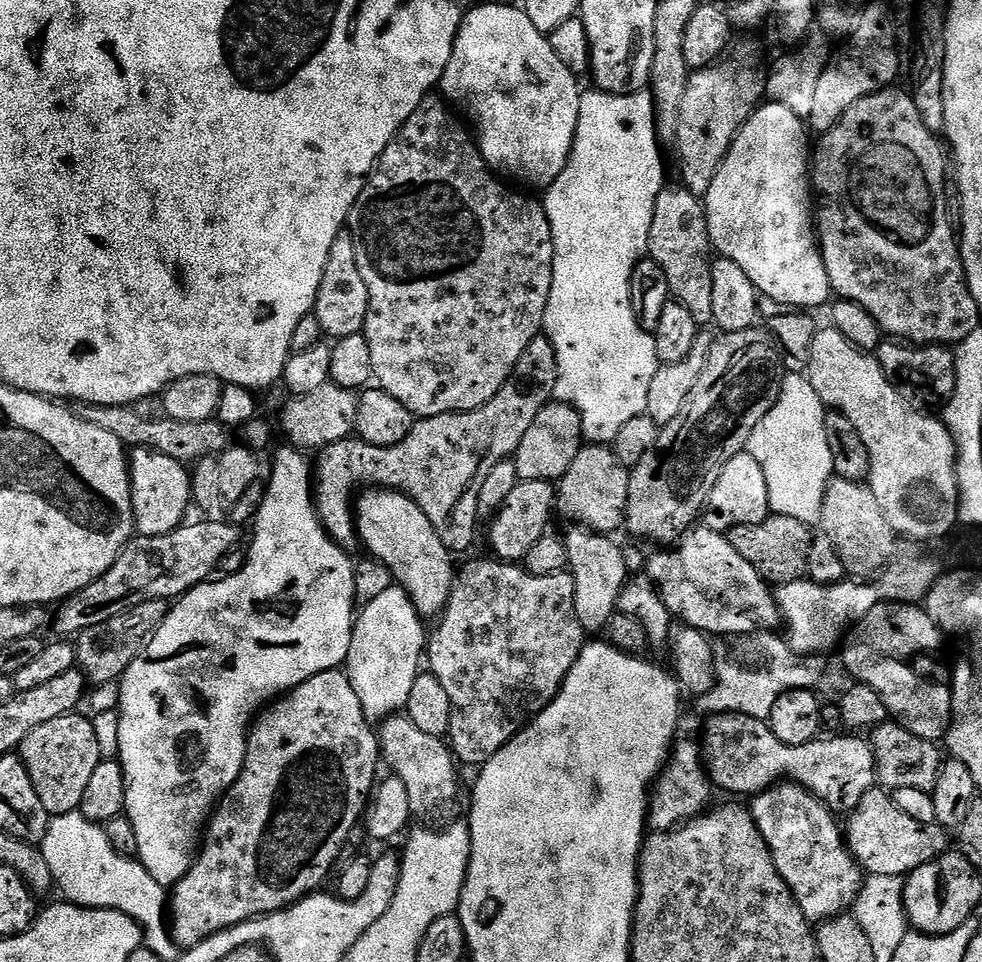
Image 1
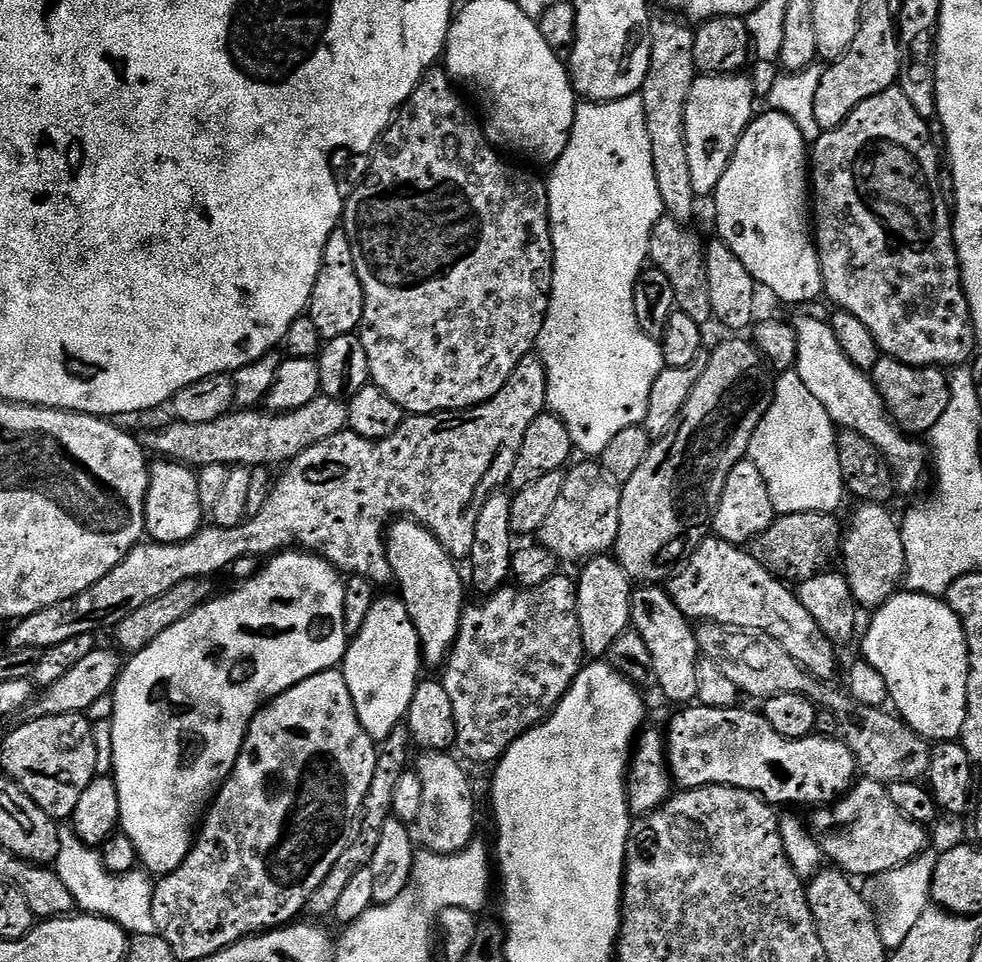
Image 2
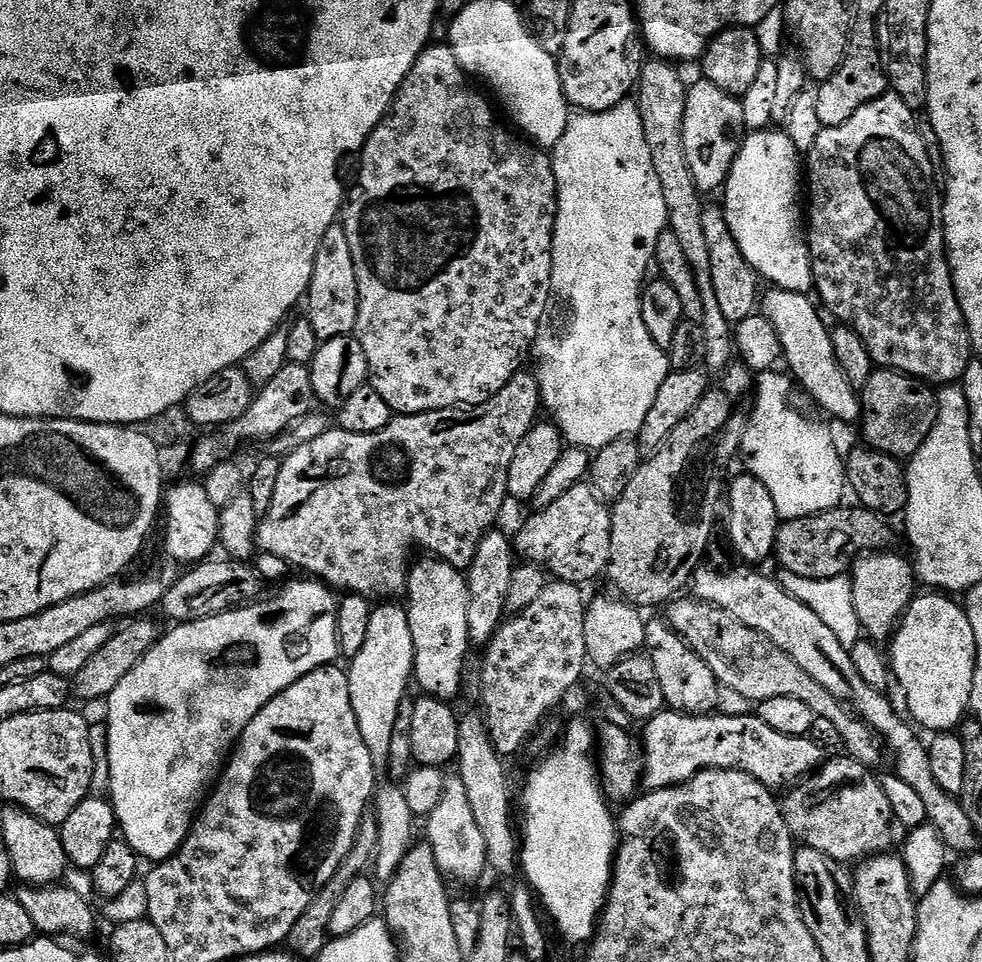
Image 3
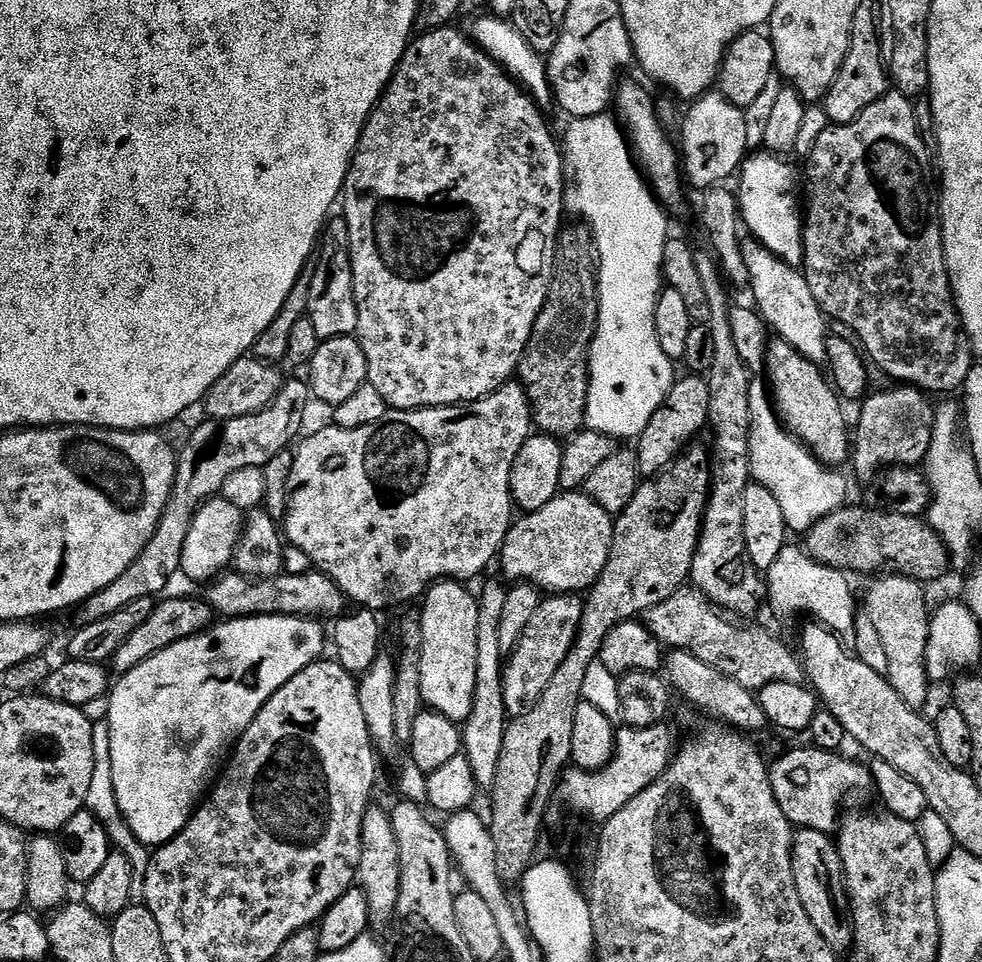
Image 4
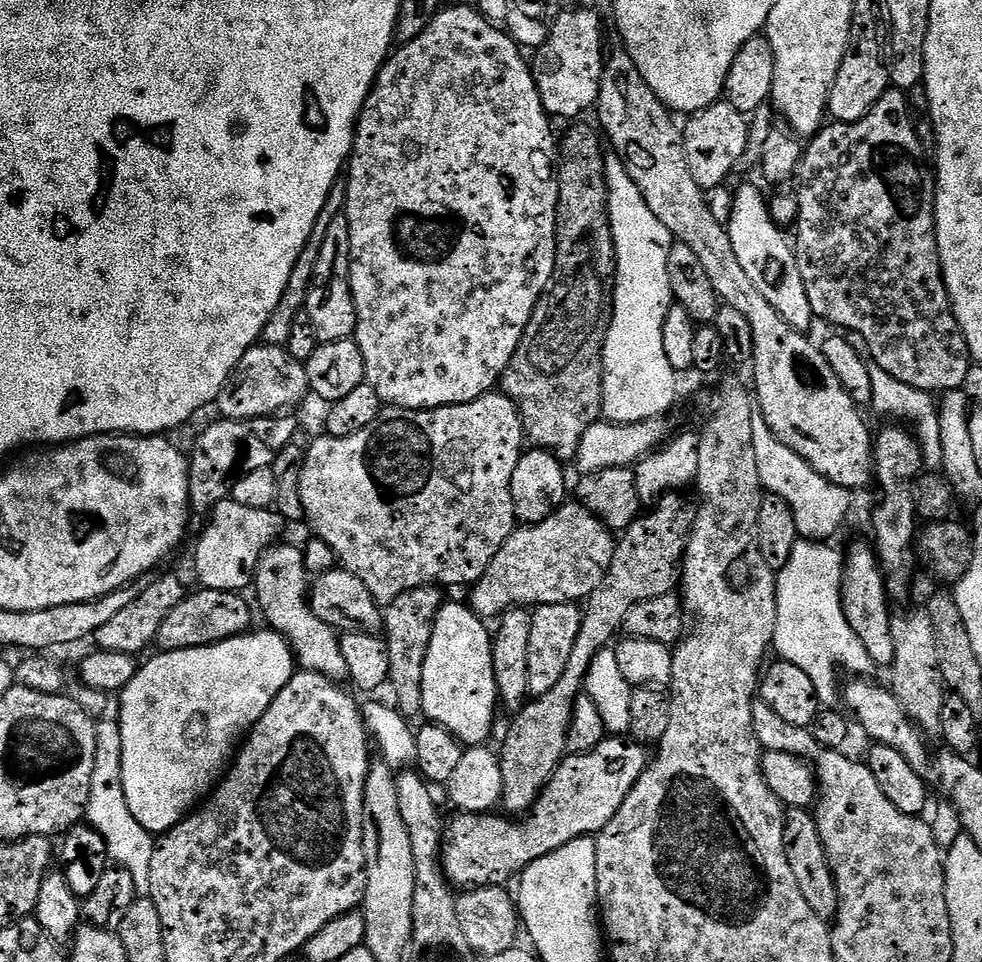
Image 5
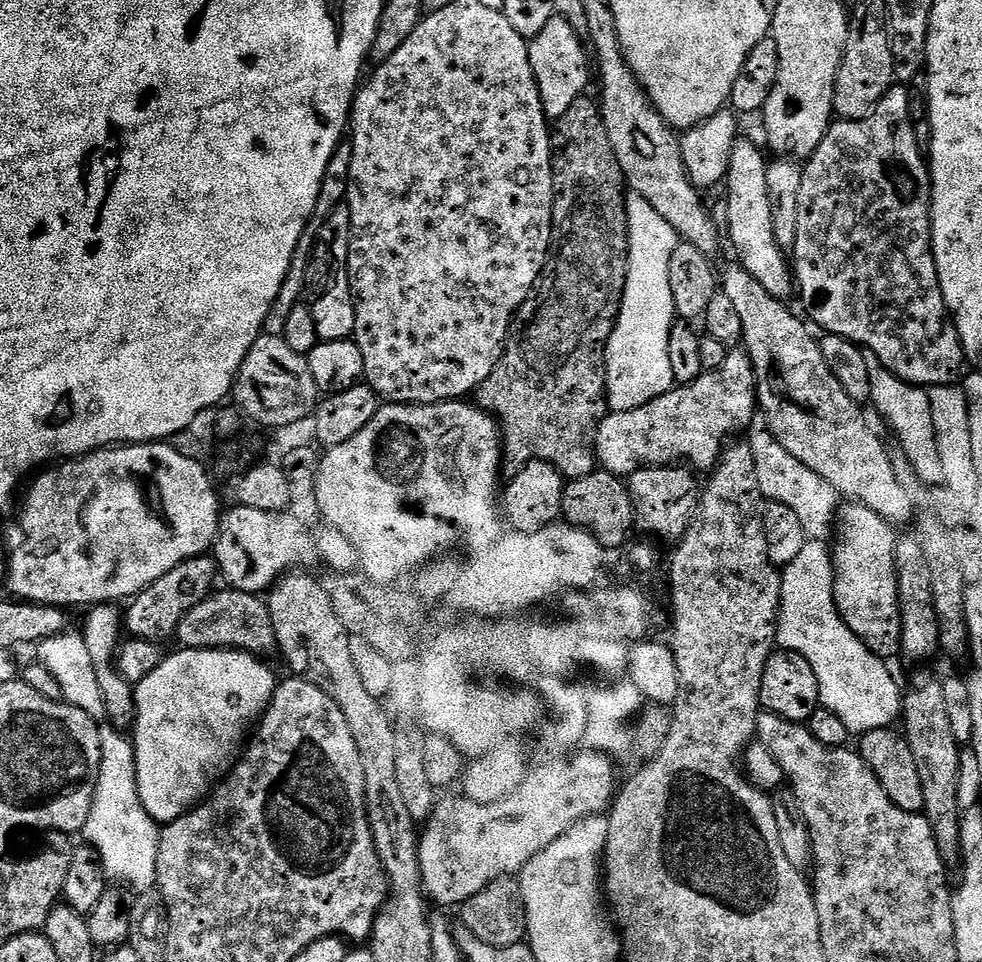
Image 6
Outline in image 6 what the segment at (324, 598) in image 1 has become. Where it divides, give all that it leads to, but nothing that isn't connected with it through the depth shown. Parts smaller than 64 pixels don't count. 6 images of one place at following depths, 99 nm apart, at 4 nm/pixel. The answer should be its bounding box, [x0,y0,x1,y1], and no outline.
[130,648,278,826]

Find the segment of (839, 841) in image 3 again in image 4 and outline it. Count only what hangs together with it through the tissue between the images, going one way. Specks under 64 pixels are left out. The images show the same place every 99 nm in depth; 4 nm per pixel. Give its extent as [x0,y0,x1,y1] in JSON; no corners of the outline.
[768,746,873,833]

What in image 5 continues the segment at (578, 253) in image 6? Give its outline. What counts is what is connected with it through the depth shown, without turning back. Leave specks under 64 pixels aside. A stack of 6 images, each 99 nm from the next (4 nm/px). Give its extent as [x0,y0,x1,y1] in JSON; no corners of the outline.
[499,122,616,462]

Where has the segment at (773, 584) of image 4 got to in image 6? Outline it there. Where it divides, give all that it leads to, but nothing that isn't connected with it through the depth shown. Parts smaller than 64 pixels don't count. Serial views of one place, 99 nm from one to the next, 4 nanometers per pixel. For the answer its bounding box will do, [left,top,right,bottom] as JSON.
[776,540,903,736]

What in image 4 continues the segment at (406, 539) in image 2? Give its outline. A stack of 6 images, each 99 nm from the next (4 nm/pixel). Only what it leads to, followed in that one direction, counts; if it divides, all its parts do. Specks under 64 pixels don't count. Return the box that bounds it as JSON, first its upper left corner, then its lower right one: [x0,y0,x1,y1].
[418,580,478,722]

